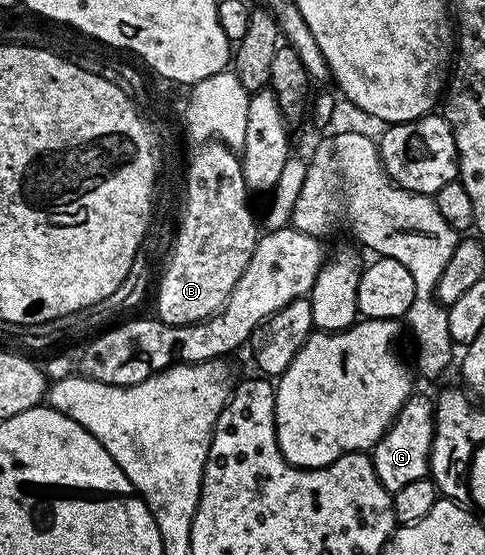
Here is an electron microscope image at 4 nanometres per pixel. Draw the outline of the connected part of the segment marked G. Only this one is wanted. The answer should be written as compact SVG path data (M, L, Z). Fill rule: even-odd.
M413 393L401 405L391 427L375 442L369 454L371 464L387 491L394 492L413 481L428 478L431 469L431 450L435 436L435 404L429 398Z

